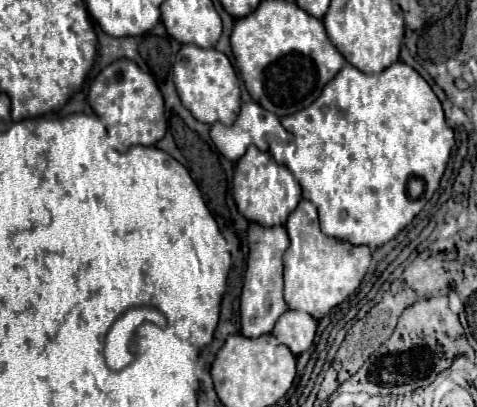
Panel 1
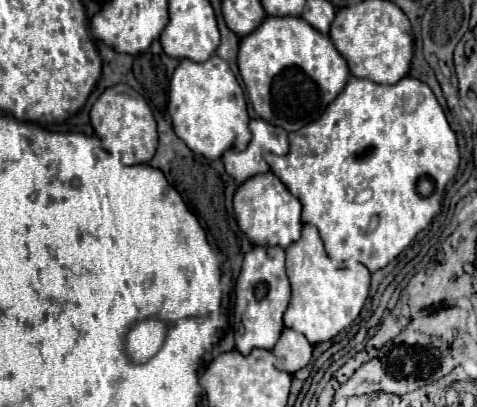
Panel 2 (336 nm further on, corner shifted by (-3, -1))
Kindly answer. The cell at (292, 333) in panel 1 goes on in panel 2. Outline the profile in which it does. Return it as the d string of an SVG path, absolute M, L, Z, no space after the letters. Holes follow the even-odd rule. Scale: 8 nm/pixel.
M285 329L281 333L281 343L277 341L277 345L273 349L275 367L293 375L309 363L311 351L313 351L313 345L305 339L303 333L297 333L293 329Z

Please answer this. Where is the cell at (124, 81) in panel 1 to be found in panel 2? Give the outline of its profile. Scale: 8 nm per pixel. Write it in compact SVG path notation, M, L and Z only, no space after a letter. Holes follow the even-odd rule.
M119 83L109 87L91 109L91 125L95 135L101 139L103 149L111 155L121 153L121 161L125 165L147 163L157 147L157 125L147 101L129 85Z

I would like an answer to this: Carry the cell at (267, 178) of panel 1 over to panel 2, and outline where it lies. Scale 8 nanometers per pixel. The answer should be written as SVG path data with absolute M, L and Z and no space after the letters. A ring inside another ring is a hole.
M269 171L247 179L235 193L233 199L235 219L239 229L247 235L253 245L261 247L283 247L287 249L291 243L299 241L301 237L301 203L297 197L289 193L289 189Z

